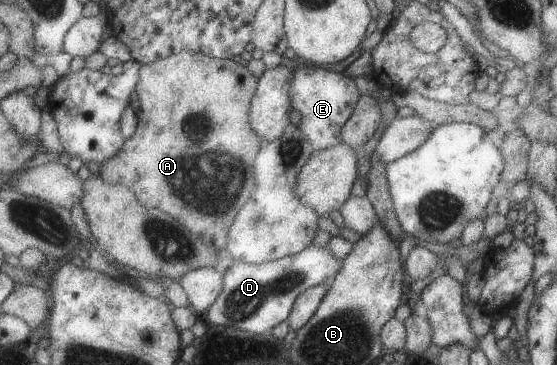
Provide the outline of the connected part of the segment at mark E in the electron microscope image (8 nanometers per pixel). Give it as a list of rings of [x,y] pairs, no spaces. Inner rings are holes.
[[[298,67],[290,76],[289,106],[300,114],[300,122],[296,128],[308,140],[308,144],[316,150],[326,150],[341,143],[340,129],[352,114],[360,95],[353,78],[342,73],[330,72],[325,69]]]

